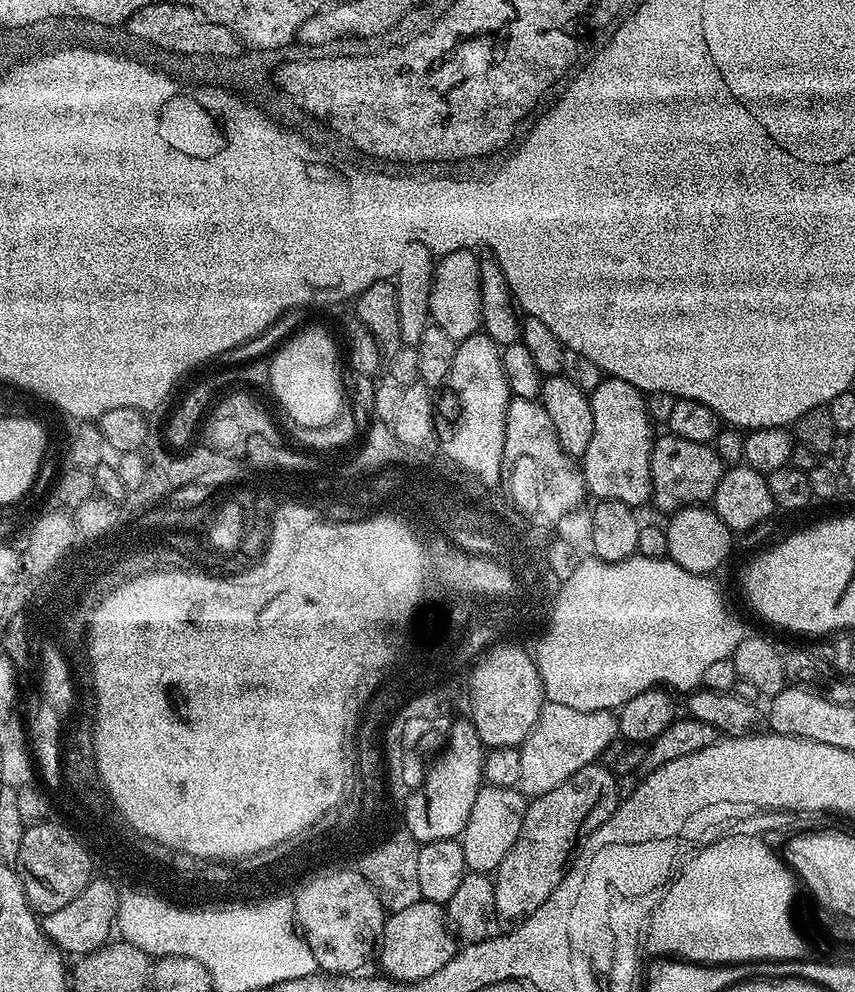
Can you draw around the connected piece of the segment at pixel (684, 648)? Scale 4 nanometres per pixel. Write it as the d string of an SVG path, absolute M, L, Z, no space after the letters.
M637 554L625 560L604 562L602 566L596 566L594 582L580 584L580 594L576 594L578 592L578 588L574 584L576 580L570 580L572 586L569 586L568 592L564 592L564 596L568 596L568 600L572 600L572 604L576 604L576 608L588 608L588 612L592 612L592 608L596 608L596 624L584 624L584 628L596 628L596 632L552 632L552 636L548 636L548 644L544 644L544 648L540 648L540 664L538 665L540 677L544 683L545 697L554 704L574 706L574 710L616 710L627 700L634 698L634 694L642 694L642 690L647 688L669 686L677 693L679 693L678 691L684 692L683 694L699 689L704 683L706 669L714 662L729 659L746 635L746 629L740 625L739 618L728 609L728 604L724 601L719 586L712 579L713 577L708 574L682 570L682 566L678 566L673 560L667 558L659 560Z

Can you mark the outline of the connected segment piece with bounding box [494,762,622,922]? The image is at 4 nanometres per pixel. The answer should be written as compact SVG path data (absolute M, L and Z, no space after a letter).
M600 762L587 764L566 778L562 786L554 786L554 790L535 797L529 803L522 818L522 830L518 830L518 842L510 846L510 854L502 858L494 873L496 915L501 921L523 920L525 916L534 914L534 910L538 910L550 894L554 894L586 829L602 826L614 814L616 805L622 799L616 782L618 780L611 767Z

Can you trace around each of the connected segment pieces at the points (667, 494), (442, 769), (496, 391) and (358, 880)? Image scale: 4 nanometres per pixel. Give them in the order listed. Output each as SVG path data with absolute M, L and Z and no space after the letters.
M671 434L657 435L652 441L650 454L650 478L652 479L651 503L657 504L664 514L675 514L683 508L707 505L715 498L719 480L726 466L718 458L712 444L690 442Z
M457 719L451 725L446 747L439 753L440 761L432 769L429 767L423 777L424 796L412 794L404 806L403 820L411 828L416 841L429 844L461 835L470 818L470 810L474 807L474 798L482 787L485 755L485 746L478 738L478 730L474 730L471 719Z
M482 330L459 341L454 362L450 362L450 374L446 381L456 395L460 407L460 421L448 440L448 456L464 472L469 472L484 484L496 484L500 480L500 467L505 466L504 431L510 393L506 374L502 370L501 345L493 342Z
M354 870L317 871L302 890L298 890L296 922L304 940L314 954L321 972L347 976L361 971L368 959L373 959L380 933L384 931L386 909L376 897L376 891L362 874Z

